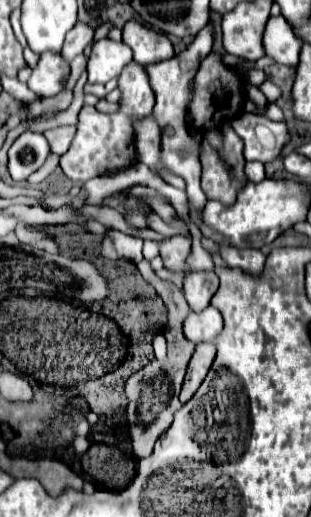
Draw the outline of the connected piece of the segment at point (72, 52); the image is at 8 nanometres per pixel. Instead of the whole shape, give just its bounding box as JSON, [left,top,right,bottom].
[62,23,94,63]

